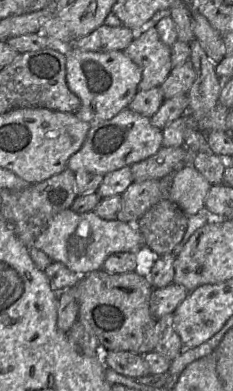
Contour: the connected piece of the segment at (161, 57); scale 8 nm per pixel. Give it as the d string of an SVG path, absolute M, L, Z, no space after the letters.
M149 26L123 51L142 71L138 90L160 87L172 70L171 47L160 39L155 26Z

